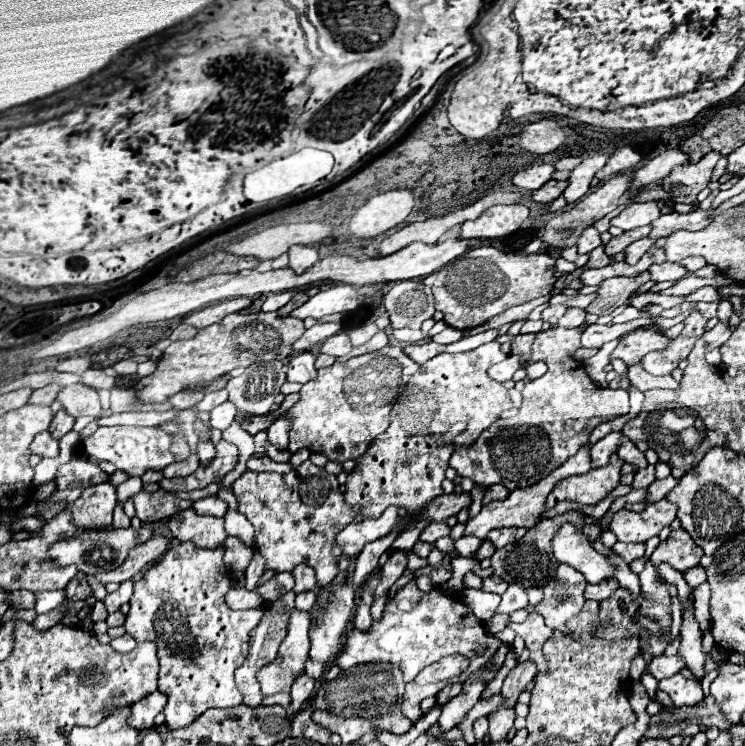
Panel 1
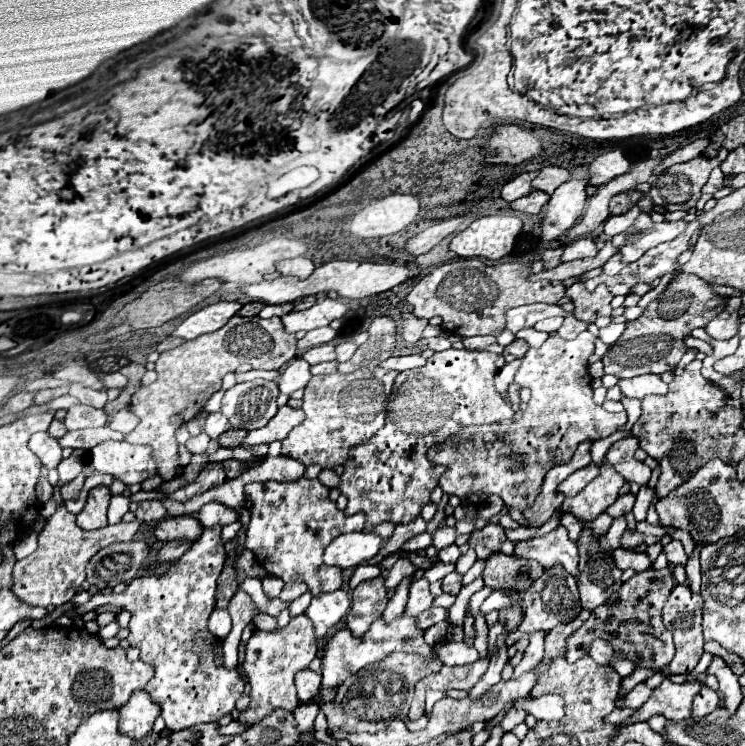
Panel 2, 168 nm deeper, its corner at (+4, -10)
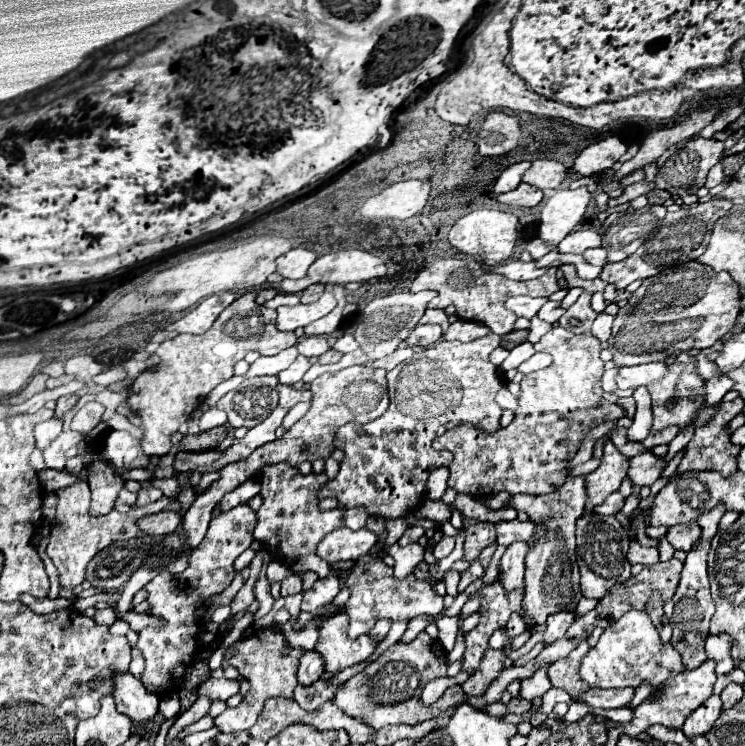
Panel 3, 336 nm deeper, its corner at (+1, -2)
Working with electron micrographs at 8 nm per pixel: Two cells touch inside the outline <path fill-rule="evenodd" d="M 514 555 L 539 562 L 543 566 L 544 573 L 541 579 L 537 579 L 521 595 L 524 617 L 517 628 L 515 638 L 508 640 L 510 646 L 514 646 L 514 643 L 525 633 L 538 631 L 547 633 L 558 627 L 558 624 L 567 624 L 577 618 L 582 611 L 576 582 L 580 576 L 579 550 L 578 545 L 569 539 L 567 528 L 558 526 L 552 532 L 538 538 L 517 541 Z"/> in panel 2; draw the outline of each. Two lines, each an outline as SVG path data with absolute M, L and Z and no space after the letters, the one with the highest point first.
M558 526L552 532L516 542L515 556L539 562L543 569L560 565L568 575L579 579L578 545L569 539L567 528Z
M560 565L544 569L542 578L537 579L526 592L523 592L521 599L524 617L517 628L515 638L508 640L510 646L514 646L514 643L525 633L538 631L547 633L558 627L558 624L567 624L577 618L582 611L576 579L574 576L568 575L568 572L564 571Z

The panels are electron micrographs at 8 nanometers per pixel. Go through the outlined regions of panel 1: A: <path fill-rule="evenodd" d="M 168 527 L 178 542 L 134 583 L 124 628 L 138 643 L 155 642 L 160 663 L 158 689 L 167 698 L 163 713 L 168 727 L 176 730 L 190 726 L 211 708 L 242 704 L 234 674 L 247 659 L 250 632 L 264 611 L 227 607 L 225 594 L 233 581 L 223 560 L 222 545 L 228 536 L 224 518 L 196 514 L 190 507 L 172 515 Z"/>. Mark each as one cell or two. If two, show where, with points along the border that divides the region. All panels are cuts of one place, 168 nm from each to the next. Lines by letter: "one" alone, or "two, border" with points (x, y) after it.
A: two, border (178, 541), (192, 541), (199, 547), (212, 548), (221, 546)

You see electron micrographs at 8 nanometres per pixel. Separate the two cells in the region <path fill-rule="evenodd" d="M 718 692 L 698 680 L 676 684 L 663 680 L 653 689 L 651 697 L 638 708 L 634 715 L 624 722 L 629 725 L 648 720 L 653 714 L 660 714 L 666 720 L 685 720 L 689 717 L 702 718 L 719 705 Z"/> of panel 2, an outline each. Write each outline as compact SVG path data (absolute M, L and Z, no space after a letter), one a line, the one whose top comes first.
M669 679L663 680L653 689L651 697L624 722L624 725L645 722L653 714L660 714L666 720L676 721L692 717L692 701L698 690L700 690L698 680L686 681L684 684L673 684Z
M700 683L700 690L692 701L692 717L702 718L713 712L719 705L718 692L708 688L706 683Z

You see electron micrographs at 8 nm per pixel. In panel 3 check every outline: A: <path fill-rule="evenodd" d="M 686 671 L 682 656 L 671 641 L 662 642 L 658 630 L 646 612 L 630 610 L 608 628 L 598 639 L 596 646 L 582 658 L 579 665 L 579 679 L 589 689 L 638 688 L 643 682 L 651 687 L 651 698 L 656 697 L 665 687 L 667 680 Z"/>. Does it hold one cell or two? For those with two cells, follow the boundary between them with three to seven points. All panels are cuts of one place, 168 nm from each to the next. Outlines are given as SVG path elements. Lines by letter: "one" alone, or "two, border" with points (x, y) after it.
A: one

